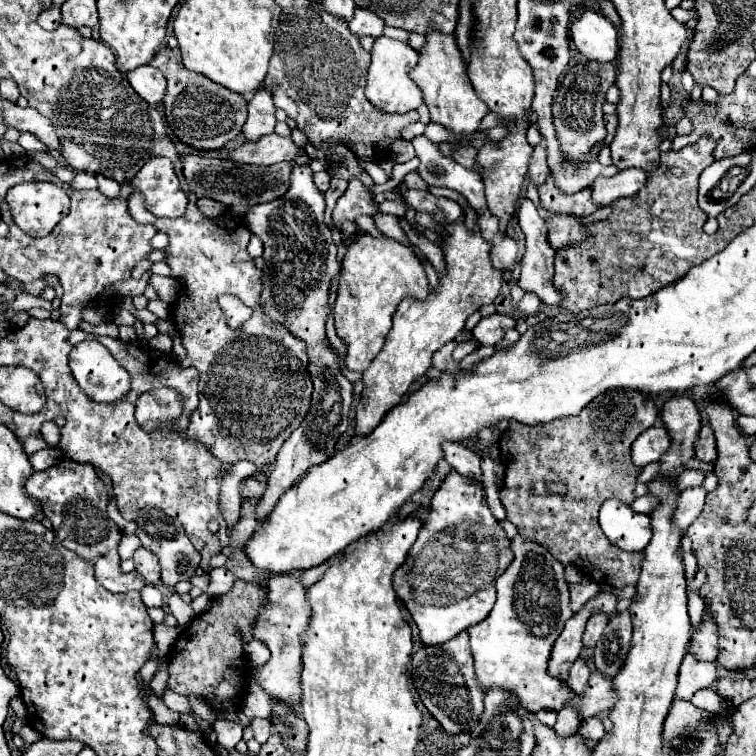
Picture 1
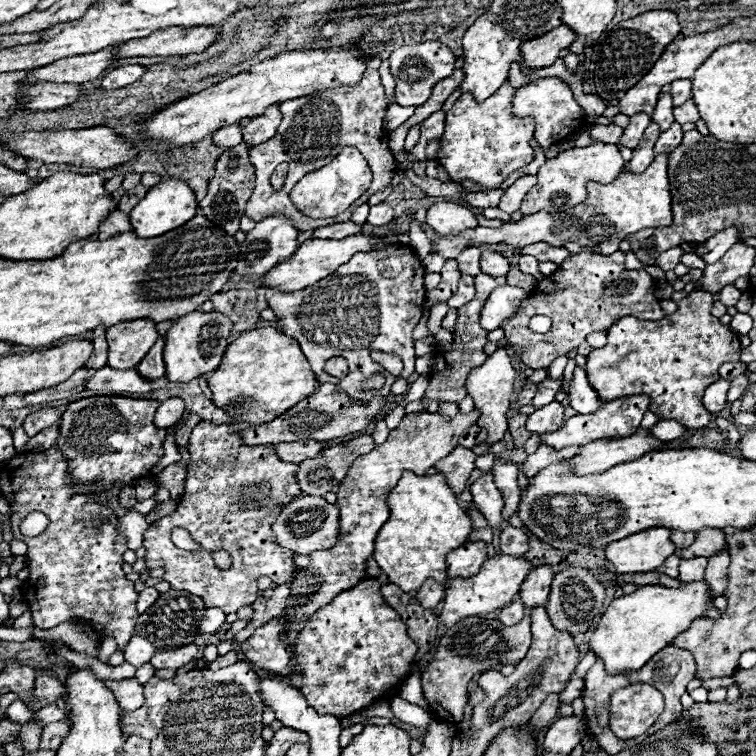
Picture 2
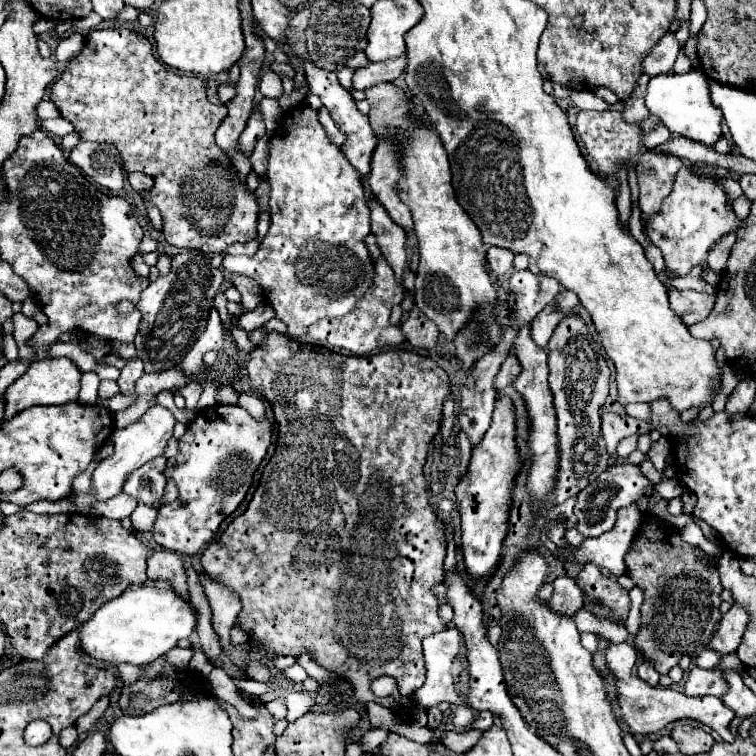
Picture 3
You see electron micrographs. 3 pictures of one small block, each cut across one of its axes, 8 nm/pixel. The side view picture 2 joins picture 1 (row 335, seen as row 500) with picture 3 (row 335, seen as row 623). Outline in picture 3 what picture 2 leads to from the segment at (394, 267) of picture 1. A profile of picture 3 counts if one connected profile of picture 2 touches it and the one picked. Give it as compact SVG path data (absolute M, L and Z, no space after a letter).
M298 104L296 108L292 108L288 112L288 120L286 116L280 120L280 126L276 128L272 140L270 140L270 160L268 160L268 182L270 182L270 216L272 216L272 224L270 224L270 230L268 234L262 238L260 242L260 248L254 256L224 256L224 268L236 272L236 274L242 274L242 276L248 276L252 280L256 280L266 296L266 300L270 302L270 306L274 308L276 316L288 326L288 336L292 338L298 338L298 336L304 336L306 330L322 320L322 318L342 318L346 314L350 314L354 308L356 308L356 302L368 292L368 288L372 286L372 280L374 280L374 260L366 248L366 236L370 234L370 208L368 208L368 196L364 192L364 186L362 186L362 178L360 178L360 172L348 162L348 158L344 156L344 152L340 150L340 146L332 144L330 138L324 134L324 128L320 126L318 122L318 112L312 110L308 104Z

